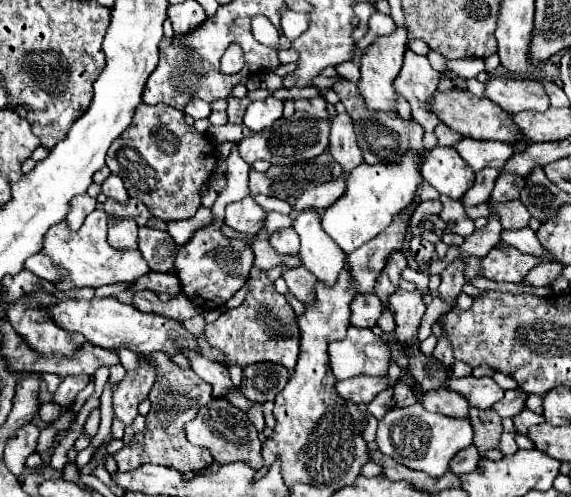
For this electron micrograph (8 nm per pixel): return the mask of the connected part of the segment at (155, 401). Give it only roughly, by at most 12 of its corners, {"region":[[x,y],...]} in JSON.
{"region":[[151,353],[157,379],[147,427],[115,453],[119,471],[143,463],[199,473],[213,463],[183,425],[211,385],[169,355]]}

